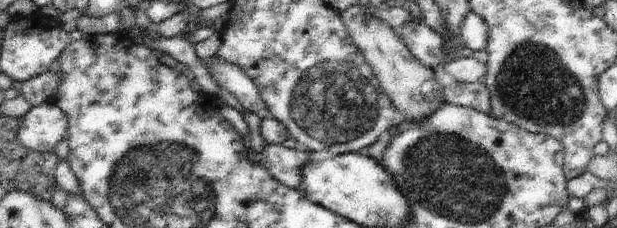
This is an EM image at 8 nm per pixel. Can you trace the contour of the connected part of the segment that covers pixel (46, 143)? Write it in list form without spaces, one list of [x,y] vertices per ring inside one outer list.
[[[57,102],[35,106],[25,118],[21,118],[19,140],[35,152],[53,152],[61,138],[67,136],[67,114]]]

